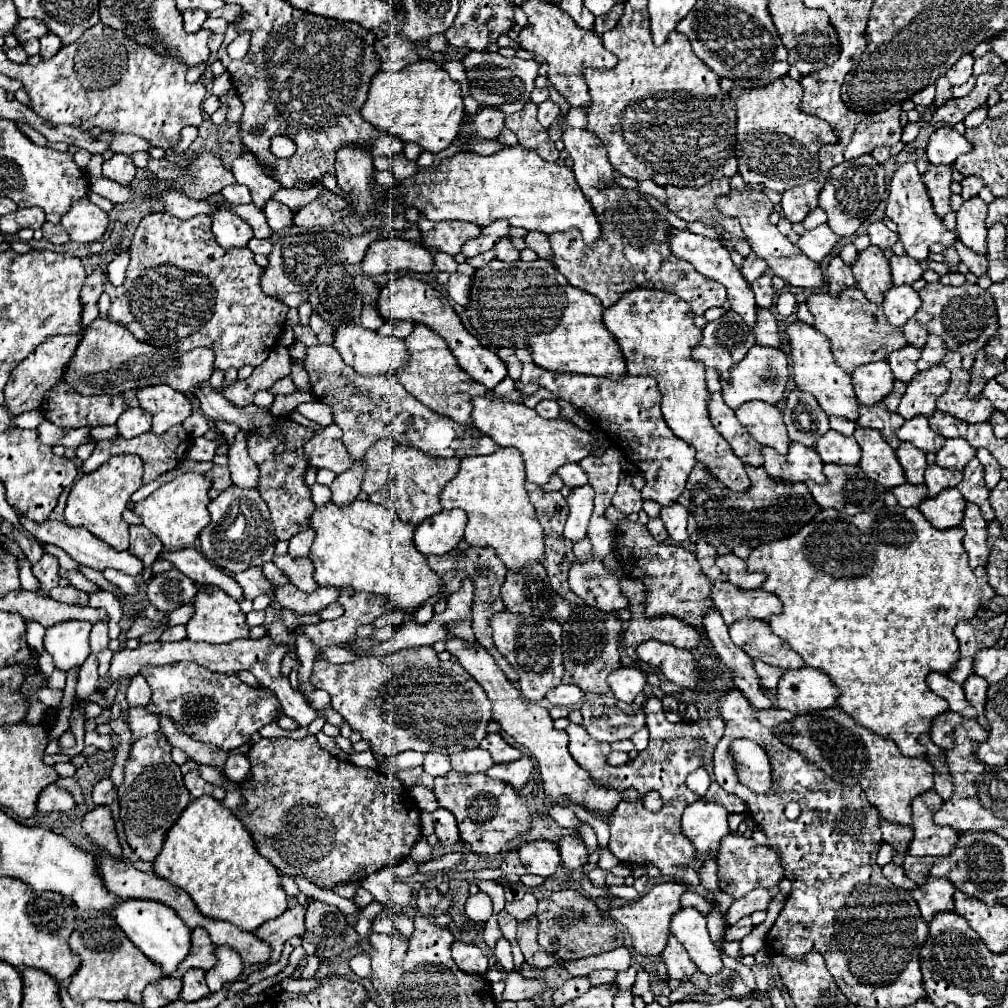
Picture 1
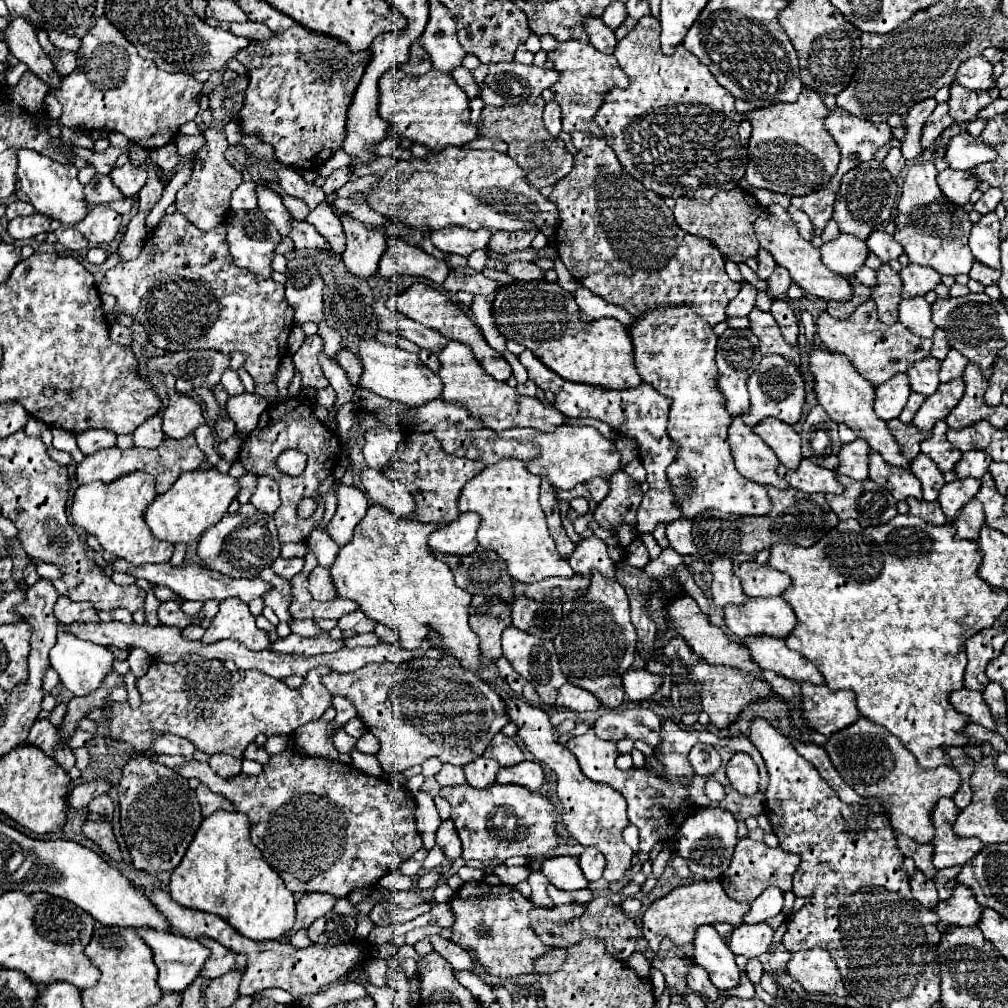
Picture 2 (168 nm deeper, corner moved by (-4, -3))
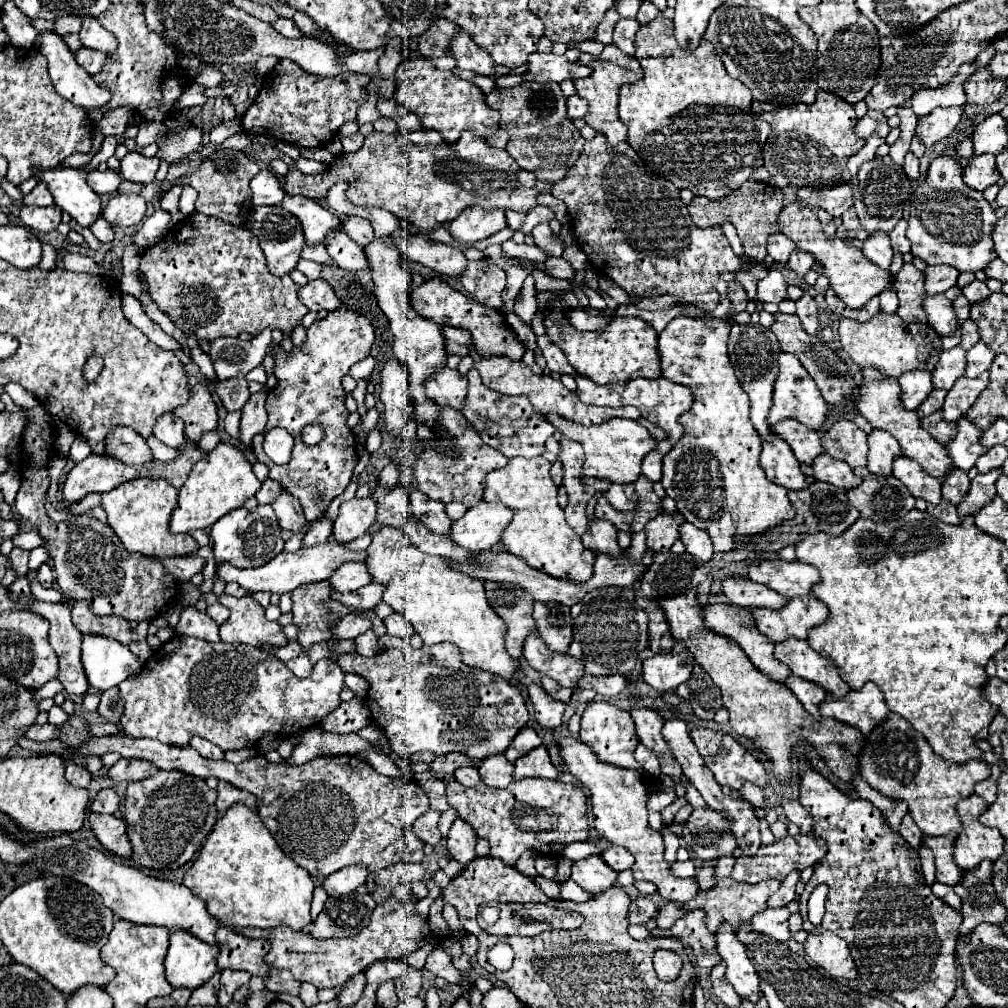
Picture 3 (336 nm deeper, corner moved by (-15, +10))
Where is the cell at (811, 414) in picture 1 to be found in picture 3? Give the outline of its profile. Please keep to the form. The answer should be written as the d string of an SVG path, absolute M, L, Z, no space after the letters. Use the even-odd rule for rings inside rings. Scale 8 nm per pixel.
M837 419L823 435L821 445L833 459L845 461L849 467L867 465L867 435L849 419Z

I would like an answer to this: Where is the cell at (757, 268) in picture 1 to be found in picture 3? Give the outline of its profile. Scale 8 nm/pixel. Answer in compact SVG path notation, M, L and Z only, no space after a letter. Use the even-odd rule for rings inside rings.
M775 233L769 237L769 245L767 245L767 253L775 259L775 263L785 265L791 251L795 249L795 243L791 239L787 239L783 233Z

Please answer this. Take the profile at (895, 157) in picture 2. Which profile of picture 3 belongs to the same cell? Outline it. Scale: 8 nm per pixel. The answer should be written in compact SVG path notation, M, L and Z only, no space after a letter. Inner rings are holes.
M909 151L905 155L905 163L903 163L905 173L909 175L909 179L919 179L919 159Z

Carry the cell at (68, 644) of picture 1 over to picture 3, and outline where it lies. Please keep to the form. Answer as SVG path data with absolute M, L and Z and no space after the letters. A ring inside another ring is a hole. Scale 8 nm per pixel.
M83 635L81 639L81 663L89 685L107 691L129 677L131 671L139 671L141 663L123 643L103 635Z

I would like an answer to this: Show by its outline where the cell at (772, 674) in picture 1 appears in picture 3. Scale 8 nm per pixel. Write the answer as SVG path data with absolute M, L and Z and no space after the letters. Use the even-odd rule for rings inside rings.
M789 675L785 679L785 685L797 695L797 699L803 703L803 707L815 717L815 719L821 719L819 715L819 703L823 701L823 695L825 695L825 689L819 687L817 683L813 681L807 681L807 679L801 679L797 675Z

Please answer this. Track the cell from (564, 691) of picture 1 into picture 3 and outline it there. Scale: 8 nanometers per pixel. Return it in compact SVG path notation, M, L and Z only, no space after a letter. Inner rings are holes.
M583 675L579 679L579 689L593 689L597 691L599 695L605 695L605 697L613 697L617 693L621 693L627 685L625 685L625 679L623 675L607 675L607 677L595 677L595 675Z

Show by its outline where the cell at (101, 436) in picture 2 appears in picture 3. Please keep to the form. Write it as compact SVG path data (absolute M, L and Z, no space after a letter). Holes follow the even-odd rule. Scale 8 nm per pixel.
M115 425L115 429L111 429L105 437L105 447L107 453L111 453L113 457L119 457L123 463L135 463L135 465L143 465L145 461L151 461L153 455L145 443L145 439L135 433L133 429L127 429L123 425Z

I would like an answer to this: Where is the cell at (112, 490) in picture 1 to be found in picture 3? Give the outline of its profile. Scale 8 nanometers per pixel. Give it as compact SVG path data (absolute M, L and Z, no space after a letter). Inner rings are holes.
M139 477L107 493L101 493L101 507L107 513L109 527L121 539L125 549L153 557L191 555L199 549L199 545L189 533L181 535L169 533L169 517L175 507L175 501L177 501L177 489L167 479L155 479L155 477Z

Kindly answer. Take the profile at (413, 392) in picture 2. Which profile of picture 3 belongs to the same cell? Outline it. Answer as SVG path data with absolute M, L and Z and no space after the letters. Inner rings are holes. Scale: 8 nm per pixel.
M441 367L423 383L425 395L435 401L439 407L461 409L463 397L467 395L467 377L457 369Z

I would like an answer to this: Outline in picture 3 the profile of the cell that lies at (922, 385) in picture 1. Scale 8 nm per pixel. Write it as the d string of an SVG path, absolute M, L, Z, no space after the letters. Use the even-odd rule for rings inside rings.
M981 373L981 377L969 379L969 377L959 377L955 385L947 391L947 397L943 401L943 419L945 421L957 421L967 413L967 409L975 403L979 393L987 387L989 373Z

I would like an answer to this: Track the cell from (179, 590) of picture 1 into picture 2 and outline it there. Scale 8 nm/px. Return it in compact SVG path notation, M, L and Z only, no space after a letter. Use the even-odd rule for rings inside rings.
M182 600L178 602L162 602L160 608L158 608L158 620L164 624L164 626L176 626L180 630L184 630L186 626L190 626L194 622L194 618L186 616L182 610Z

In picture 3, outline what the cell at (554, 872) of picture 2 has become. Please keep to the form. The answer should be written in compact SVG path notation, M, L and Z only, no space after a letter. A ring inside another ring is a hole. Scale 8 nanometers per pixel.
M589 855L585 859L579 859L573 863L571 879L581 885L589 895L601 893L603 889L609 889L617 881L617 871L613 871L609 865L601 861L599 855Z

